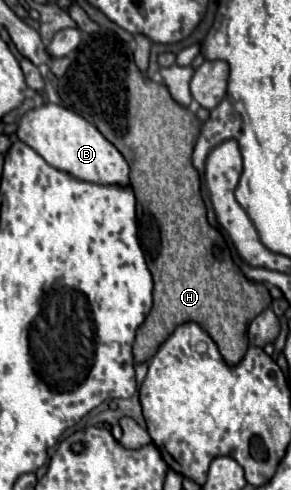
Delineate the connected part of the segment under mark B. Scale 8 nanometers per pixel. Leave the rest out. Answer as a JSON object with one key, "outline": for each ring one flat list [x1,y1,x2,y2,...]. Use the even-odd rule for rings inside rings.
{"outline":[[42,104,30,112,26,112,20,120,16,136,28,144,32,150,36,150,50,166,56,170,68,172,70,176,90,182,90,184,114,184,126,188,128,182,128,164,124,156,116,150,114,144,110,144,96,126,86,122,76,112,62,108,58,104]]}

